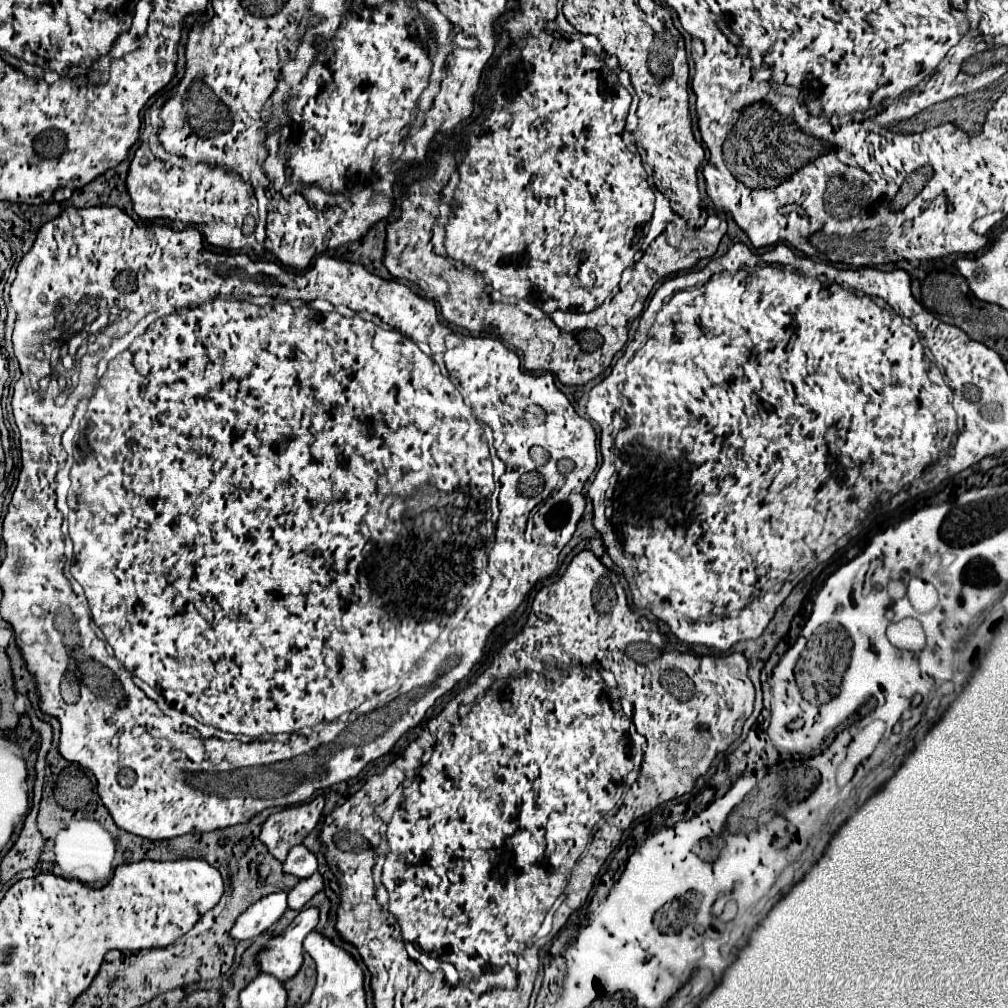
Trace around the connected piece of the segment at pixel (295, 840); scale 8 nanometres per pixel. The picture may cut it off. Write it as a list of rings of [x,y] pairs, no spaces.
[[[319,795],[309,803],[277,811],[263,823],[259,839],[267,845],[273,857],[283,861],[289,849],[299,845],[317,827],[323,817],[323,807],[325,797]]]

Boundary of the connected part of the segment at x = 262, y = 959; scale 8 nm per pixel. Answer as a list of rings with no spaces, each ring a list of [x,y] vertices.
[[[317,907],[303,909],[293,923],[279,937],[269,941],[269,945],[259,953],[257,961],[261,971],[277,977],[281,983],[291,979],[303,963],[303,939],[311,929],[317,927],[317,919]]]

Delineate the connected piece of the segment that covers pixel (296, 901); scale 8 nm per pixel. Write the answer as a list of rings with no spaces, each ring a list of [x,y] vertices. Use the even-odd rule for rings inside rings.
[[[313,873],[307,879],[301,879],[291,891],[289,891],[289,909],[303,909],[305,903],[309,903],[319,891],[323,889],[323,877],[321,873]]]

